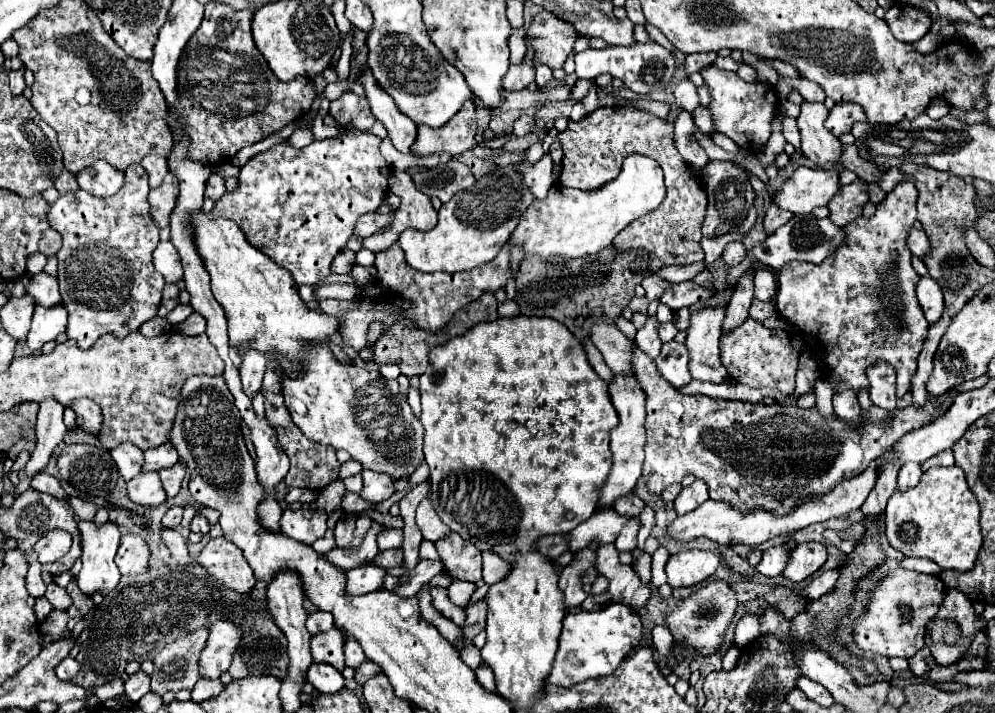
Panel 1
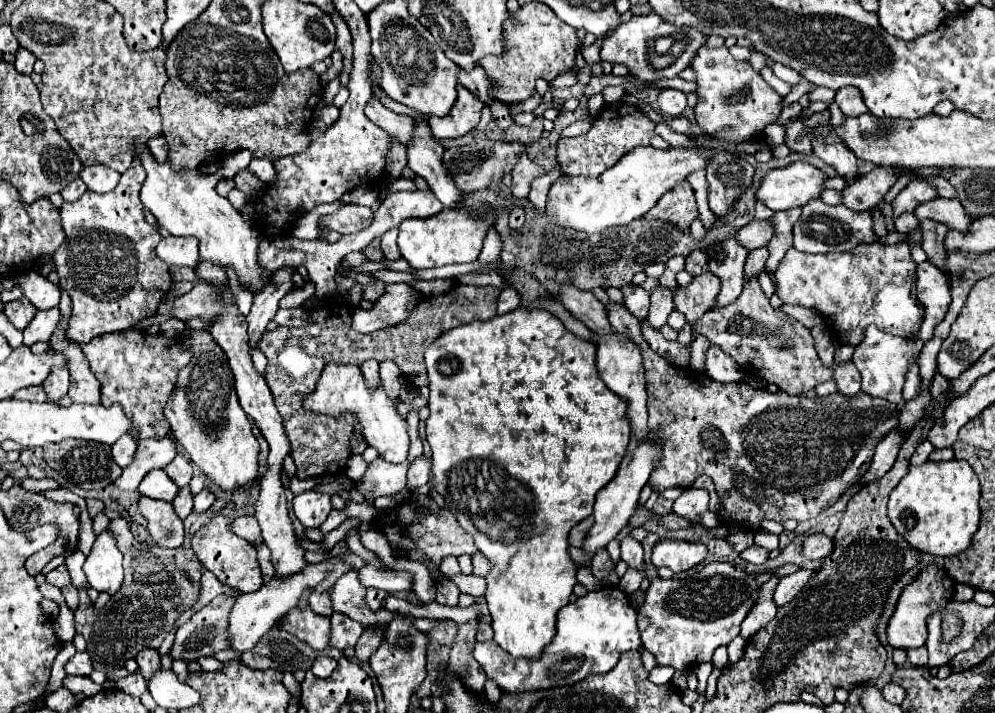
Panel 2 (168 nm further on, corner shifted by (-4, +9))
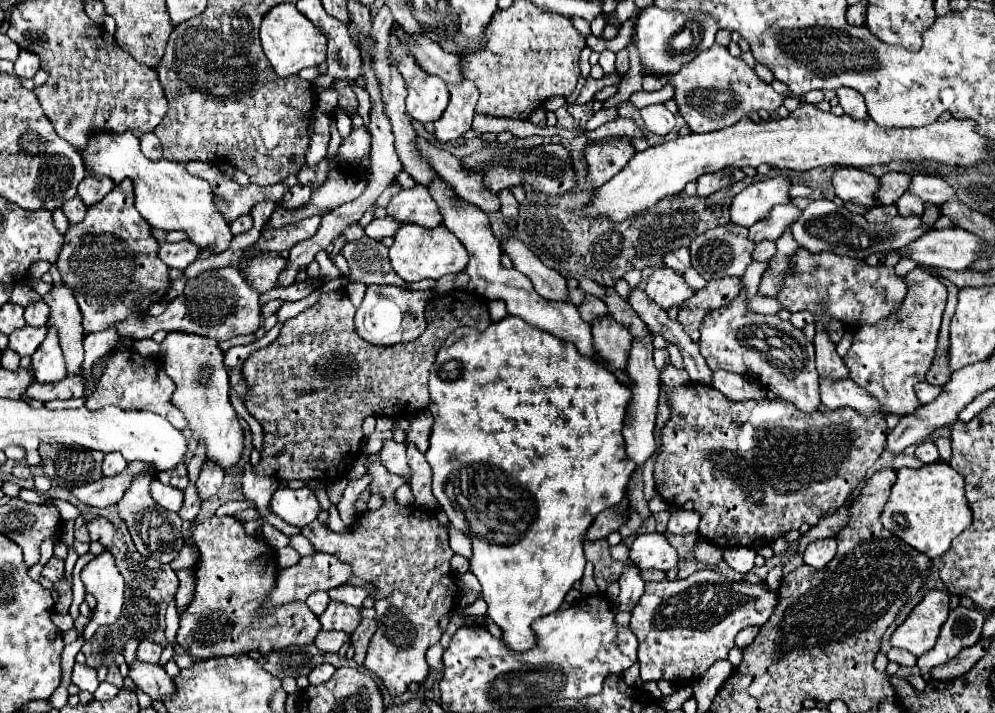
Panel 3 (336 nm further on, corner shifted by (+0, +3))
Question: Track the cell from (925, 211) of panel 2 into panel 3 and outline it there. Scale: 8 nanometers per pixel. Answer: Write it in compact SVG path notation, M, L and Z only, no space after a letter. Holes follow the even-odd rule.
M908 191L896 201L896 205L898 205L900 215L922 215L924 213L924 201Z

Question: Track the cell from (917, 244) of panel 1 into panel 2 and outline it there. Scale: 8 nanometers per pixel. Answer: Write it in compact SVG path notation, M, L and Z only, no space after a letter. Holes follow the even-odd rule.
M904 213L904 215L900 215L900 217L894 221L894 225L896 225L896 229L902 231L902 233L914 233L914 231L918 229L920 221L918 221L918 217L914 217L914 213Z

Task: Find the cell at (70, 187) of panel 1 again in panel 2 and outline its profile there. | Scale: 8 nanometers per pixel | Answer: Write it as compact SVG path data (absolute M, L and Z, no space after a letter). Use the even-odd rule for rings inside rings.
M74 179L70 185L66 185L66 189L62 189L62 197L64 201L76 201L84 191L86 191L86 185L80 179Z

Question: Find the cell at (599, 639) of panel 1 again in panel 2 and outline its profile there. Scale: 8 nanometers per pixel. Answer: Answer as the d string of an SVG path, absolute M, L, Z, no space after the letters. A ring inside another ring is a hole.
M600 587L598 591L590 591L586 597L580 597L568 605L564 605L558 611L558 623L556 623L556 637L554 641L544 649L542 657L536 661L524 661L524 659L514 659L510 653L506 653L498 643L486 641L486 643L476 643L474 647L474 659L484 667L488 679L496 681L502 691L532 691L532 689L548 689L548 687L560 687L560 685L572 685L582 681L584 677L592 673L608 673L610 669L616 667L620 655L630 649L640 647L640 633L636 625L638 613L630 607L628 595L620 591L618 587Z

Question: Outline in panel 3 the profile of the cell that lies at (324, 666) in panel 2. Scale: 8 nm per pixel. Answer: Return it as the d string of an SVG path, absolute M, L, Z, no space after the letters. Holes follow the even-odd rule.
M322 663L322 665L314 667L314 671L308 675L310 685L322 685L322 683L326 683L326 681L334 675L334 671L336 671L336 669L334 669L330 663Z

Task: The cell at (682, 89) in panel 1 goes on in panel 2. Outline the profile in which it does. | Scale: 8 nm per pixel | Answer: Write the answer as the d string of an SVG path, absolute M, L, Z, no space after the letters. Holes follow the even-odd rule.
M664 89L658 97L658 107L664 115L678 117L686 109L686 93L678 89Z

